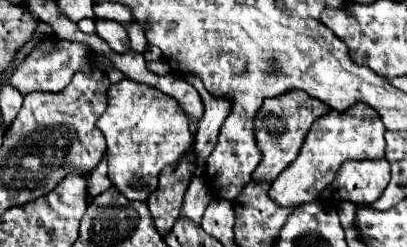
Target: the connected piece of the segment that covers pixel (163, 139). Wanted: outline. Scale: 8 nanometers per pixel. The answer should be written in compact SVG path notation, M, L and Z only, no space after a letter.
M128 78L110 86L108 108L96 126L108 142L108 176L112 184L126 198L140 202L146 202L148 194L156 190L160 170L176 164L194 142L190 122L172 96Z

